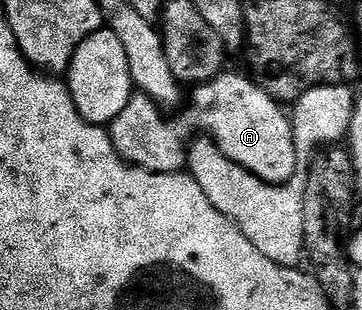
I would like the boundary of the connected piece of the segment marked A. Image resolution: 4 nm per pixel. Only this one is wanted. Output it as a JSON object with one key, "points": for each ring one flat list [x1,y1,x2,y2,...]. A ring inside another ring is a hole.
{"points":[[230,70,206,80,204,84,198,85,191,96,191,105,187,108,183,120,166,120,164,113,158,104,155,104,142,94,132,95,131,101,117,114,117,118,109,125,111,141,115,152,121,159,132,164,135,168,144,168,150,172,183,172,187,163,187,150,189,137,192,135,191,128,200,128,200,133,206,134,237,166,249,170,259,180,266,184,286,184,292,180,300,167,299,151,295,149,295,129,292,121,282,112,280,101,274,100,264,88,259,87,254,80,246,75,238,76]]}

